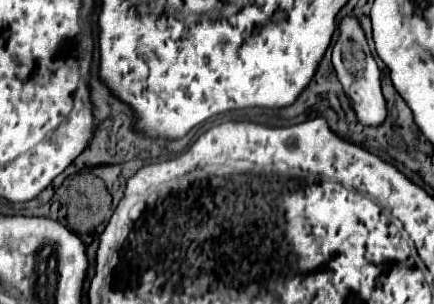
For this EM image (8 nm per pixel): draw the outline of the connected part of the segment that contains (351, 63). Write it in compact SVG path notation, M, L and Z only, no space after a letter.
M349 16L341 22L341 34L337 44L333 46L333 66L337 72L337 78L343 86L343 92L347 94L351 108L357 114L357 120L363 126L371 126L377 128L383 124L383 120L387 118L387 106L385 106L385 98L381 94L381 82L379 82L379 68L371 56L371 50L367 46L365 34L359 26L359 22Z

